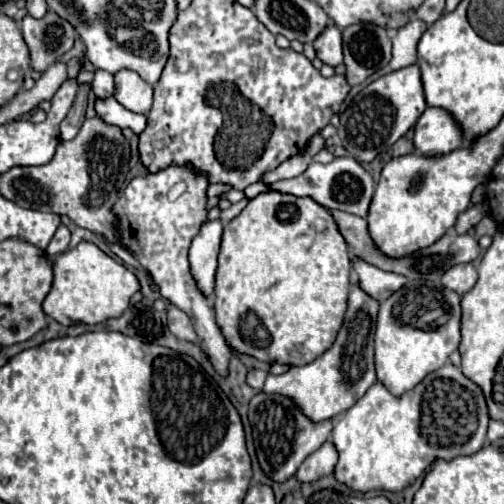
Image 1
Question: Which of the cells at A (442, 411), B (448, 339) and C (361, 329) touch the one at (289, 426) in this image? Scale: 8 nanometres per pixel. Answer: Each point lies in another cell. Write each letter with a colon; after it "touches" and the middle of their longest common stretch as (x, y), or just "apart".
A: touches (332, 428)
B: apart
C: touches (298, 405)

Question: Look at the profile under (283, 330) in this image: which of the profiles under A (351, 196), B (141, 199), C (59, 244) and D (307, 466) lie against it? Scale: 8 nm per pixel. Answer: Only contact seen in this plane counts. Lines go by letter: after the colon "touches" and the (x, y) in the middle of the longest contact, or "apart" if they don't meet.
A: touches (300, 196)
B: touches (219, 326)
C: apart
D: apart

